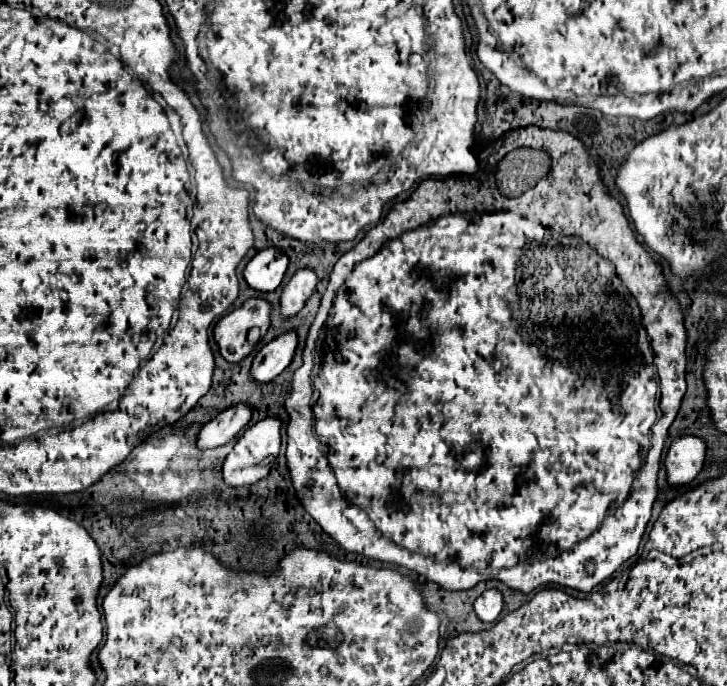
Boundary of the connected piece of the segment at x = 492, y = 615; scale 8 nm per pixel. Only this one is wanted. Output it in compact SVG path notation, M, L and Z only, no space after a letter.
M489 588L475 600L475 612L483 622L493 622L503 610L503 596L499 590Z

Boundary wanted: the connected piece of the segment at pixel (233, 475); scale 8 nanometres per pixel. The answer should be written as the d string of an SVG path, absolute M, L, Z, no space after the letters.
M267 416L245 430L245 434L233 446L233 452L223 462L223 478L231 486L249 486L263 476L269 474L281 446L281 426L283 420L279 416Z

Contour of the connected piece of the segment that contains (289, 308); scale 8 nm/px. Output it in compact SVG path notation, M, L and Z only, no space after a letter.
M301 268L293 274L293 278L287 282L287 286L283 288L283 294L281 294L283 318L295 316L303 308L305 300L313 294L317 282L319 282L319 278L313 268Z

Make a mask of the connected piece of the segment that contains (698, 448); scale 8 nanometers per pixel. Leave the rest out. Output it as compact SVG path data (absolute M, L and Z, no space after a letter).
M681 436L673 440L667 458L667 480L671 486L683 486L689 484L701 470L705 460L705 440L699 436Z

